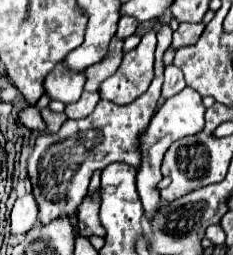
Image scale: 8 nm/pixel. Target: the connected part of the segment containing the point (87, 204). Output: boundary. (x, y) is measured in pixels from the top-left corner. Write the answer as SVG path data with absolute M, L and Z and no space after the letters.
M94 194L92 200L84 200L80 204L80 208L78 208L78 230L80 230L80 234L104 236L104 228L100 226L100 220L98 220L98 204L100 204L98 194Z

